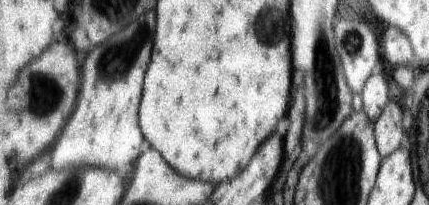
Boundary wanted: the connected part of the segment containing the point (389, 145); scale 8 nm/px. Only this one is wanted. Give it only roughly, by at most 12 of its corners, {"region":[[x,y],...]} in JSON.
{"region":[[391,100],[376,123],[384,159],[403,145],[405,111]]}

